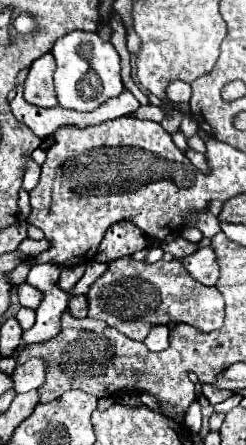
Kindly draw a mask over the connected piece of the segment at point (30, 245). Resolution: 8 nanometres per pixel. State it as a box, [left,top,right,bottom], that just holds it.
[18,239,48,257]

